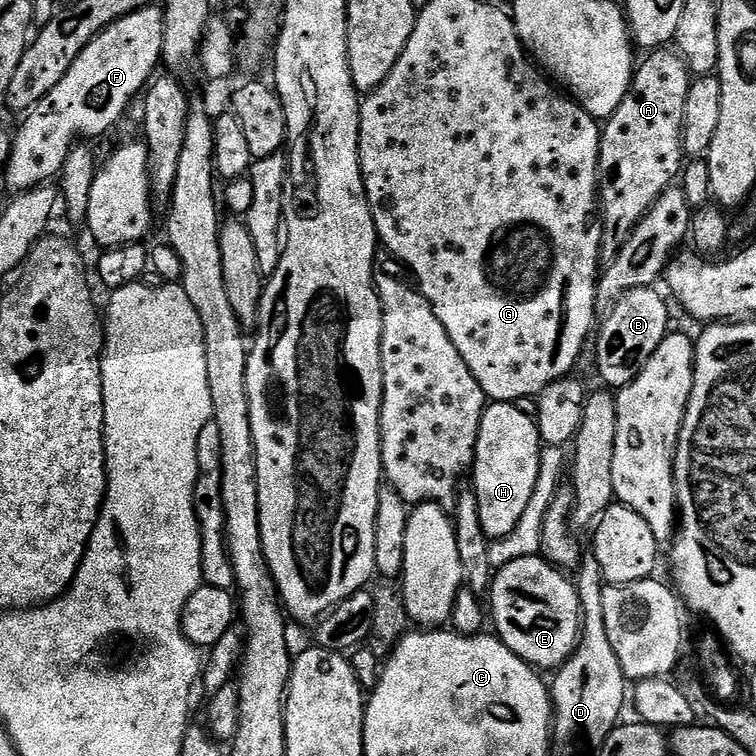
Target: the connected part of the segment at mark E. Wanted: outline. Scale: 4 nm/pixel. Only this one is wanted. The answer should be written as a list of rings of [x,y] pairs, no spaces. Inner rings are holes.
[[[543,556],[519,557],[508,564],[495,569],[491,581],[490,620],[496,623],[495,635],[518,658],[522,658],[527,664],[531,664],[537,670],[555,670],[561,664],[566,663],[572,657],[572,651],[576,648],[576,642],[580,639],[580,595],[576,592],[575,583],[567,580],[565,573],[555,564],[549,564]]]

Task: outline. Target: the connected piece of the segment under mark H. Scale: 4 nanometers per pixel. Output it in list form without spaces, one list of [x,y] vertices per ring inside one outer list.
[[[492,402],[485,407],[476,457],[470,469],[482,530],[492,542],[508,537],[515,530],[538,481],[542,441],[537,421],[516,407],[520,406],[512,402]]]

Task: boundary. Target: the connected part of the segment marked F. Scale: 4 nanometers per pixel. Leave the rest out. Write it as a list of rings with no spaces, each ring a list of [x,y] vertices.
[[[153,6],[150,8],[139,8],[134,10],[130,14],[126,14],[122,18],[118,18],[113,22],[109,28],[103,28],[99,34],[91,40],[82,50],[82,54],[78,54],[78,58],[74,58],[74,66],[70,66],[70,70],[66,70],[66,78],[62,78],[62,82],[58,82],[58,86],[54,86],[54,90],[50,90],[50,94],[46,94],[46,98],[42,98],[35,104],[34,107],[23,117],[24,120],[20,124],[20,129],[14,132],[14,137],[12,139],[12,153],[8,159],[8,168],[4,173],[2,173],[2,180],[5,180],[13,189],[13,193],[19,194],[22,192],[27,192],[30,188],[38,188],[47,185],[49,182],[54,181],[61,175],[64,168],[64,163],[67,160],[67,156],[70,154],[71,150],[81,138],[92,138],[88,136],[104,136],[120,119],[124,116],[124,111],[128,108],[128,103],[132,99],[139,97],[141,93],[147,89],[150,81],[157,75],[158,69],[156,67],[161,67],[162,57],[164,55],[164,10],[163,7]]]

